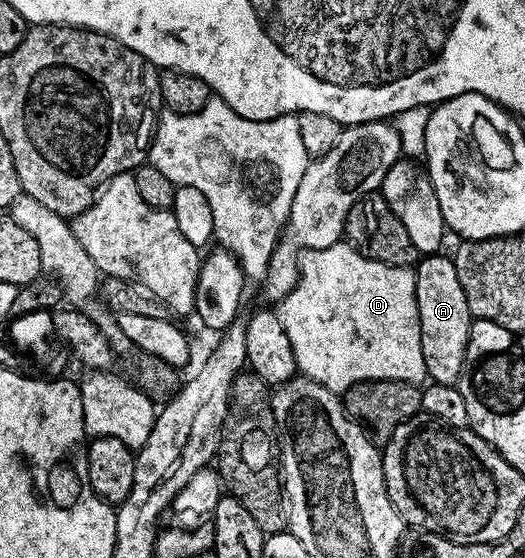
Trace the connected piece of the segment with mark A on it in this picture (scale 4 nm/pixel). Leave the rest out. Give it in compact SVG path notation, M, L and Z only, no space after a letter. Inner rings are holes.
M429 255L416 264L417 312L421 326L421 348L426 376L432 382L456 384L461 378L469 330L473 319L469 313L459 273L455 273L452 258L446 255Z

